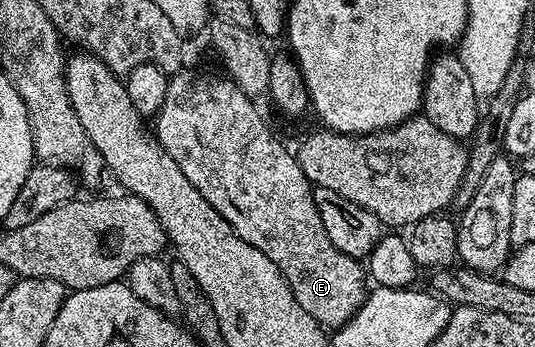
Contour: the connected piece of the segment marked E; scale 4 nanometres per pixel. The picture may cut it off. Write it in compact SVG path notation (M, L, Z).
M181 69L169 78L166 101L162 101L162 109L154 116L156 140L170 157L174 157L174 161L178 161L178 169L190 177L198 193L210 201L212 208L235 229L236 235L254 245L254 249L262 249L262 253L278 265L298 305L302 305L302 309L306 309L306 313L310 313L321 327L341 327L364 303L365 268L361 260L334 249L330 237L326 237L326 229L322 229L322 217L318 217L314 205L313 184L309 183L306 173L302 173L295 154L276 140L275 133L268 128L267 121L253 103L253 98L242 93L227 76L199 75L196 71Z

